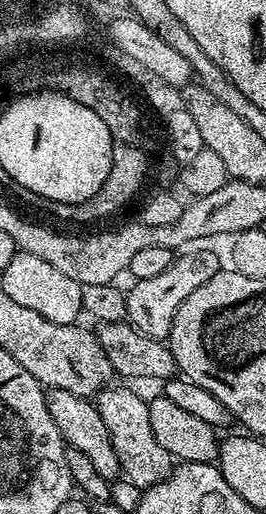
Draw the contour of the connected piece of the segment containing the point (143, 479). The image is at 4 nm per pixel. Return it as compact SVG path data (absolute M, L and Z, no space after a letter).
M110 384L96 395L95 405L99 416L103 416L103 424L107 424L111 444L115 444L124 478L131 480L131 484L143 492L164 480L169 475L171 459L169 453L160 446L159 440L155 440L155 432L151 432L148 401L125 386Z

